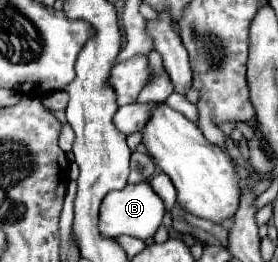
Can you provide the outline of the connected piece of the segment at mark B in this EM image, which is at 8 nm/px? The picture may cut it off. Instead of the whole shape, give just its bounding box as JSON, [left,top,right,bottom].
[99,182,165,238]

